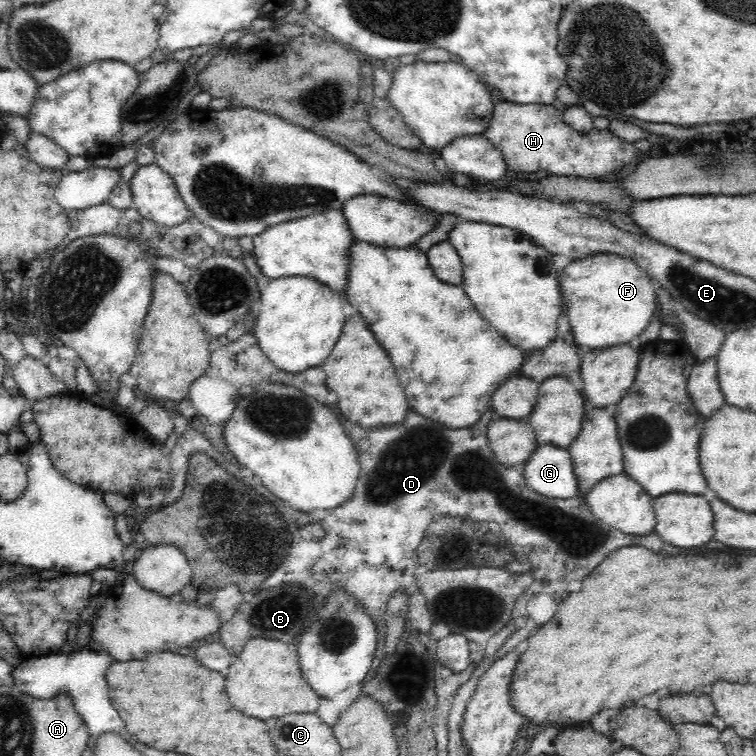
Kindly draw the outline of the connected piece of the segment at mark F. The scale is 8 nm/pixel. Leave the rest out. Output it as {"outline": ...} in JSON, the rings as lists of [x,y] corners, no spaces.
{"outline":[[[616,254],[590,255],[570,261],[559,272],[559,290],[578,346],[600,350],[635,344],[656,314],[659,287],[634,261]]]}

